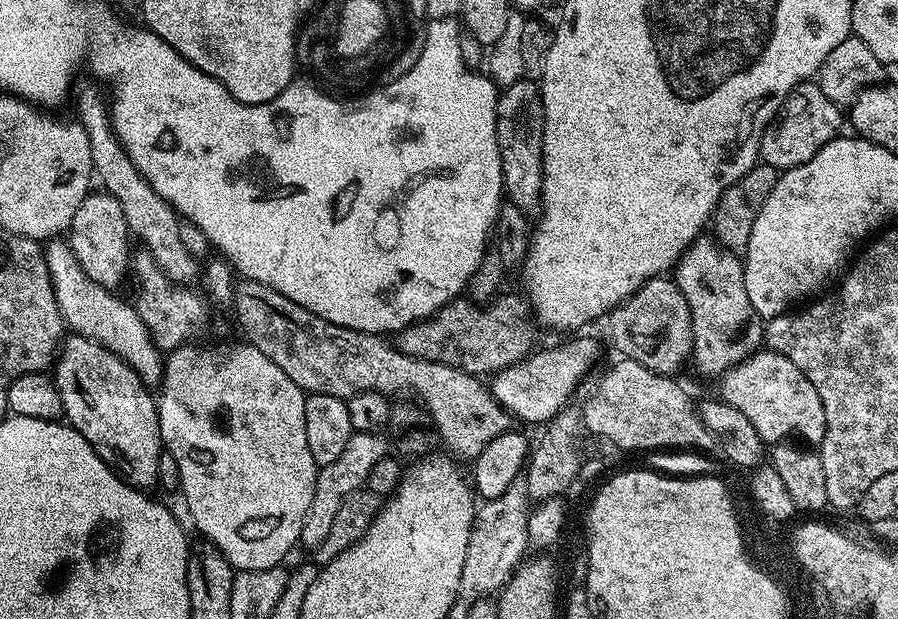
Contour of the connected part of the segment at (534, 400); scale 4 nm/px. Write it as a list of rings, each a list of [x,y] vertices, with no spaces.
[[[576,334],[557,348],[533,351],[519,364],[502,369],[491,377],[490,391],[493,398],[509,412],[532,423],[547,425],[561,410],[569,407],[568,399],[576,392],[580,379],[600,360],[600,344],[588,334]]]

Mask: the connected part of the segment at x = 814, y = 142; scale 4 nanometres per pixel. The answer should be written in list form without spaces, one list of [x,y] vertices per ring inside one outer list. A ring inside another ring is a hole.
[[[819,83],[799,84],[784,99],[784,107],[779,113],[778,123],[775,127],[769,126],[765,130],[764,137],[760,140],[760,160],[774,166],[777,170],[797,168],[810,162],[810,158],[814,158],[814,154],[818,154],[822,146],[826,146],[831,140],[841,135],[842,116],[840,112],[842,112],[841,105],[830,102],[830,98],[822,94]]]

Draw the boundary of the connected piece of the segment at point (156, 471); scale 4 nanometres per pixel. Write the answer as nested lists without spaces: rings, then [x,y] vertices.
[[[69,335],[54,361],[54,383],[64,407],[62,416],[133,488],[152,490],[160,479],[160,423],[153,393],[118,354],[85,336]]]

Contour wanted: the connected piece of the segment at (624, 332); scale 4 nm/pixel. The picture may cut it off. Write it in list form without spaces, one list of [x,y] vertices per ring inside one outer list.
[[[667,275],[646,281],[629,300],[608,313],[606,323],[619,355],[646,366],[646,370],[654,370],[654,374],[675,377],[687,360],[689,363],[692,356],[690,306],[675,279]]]

